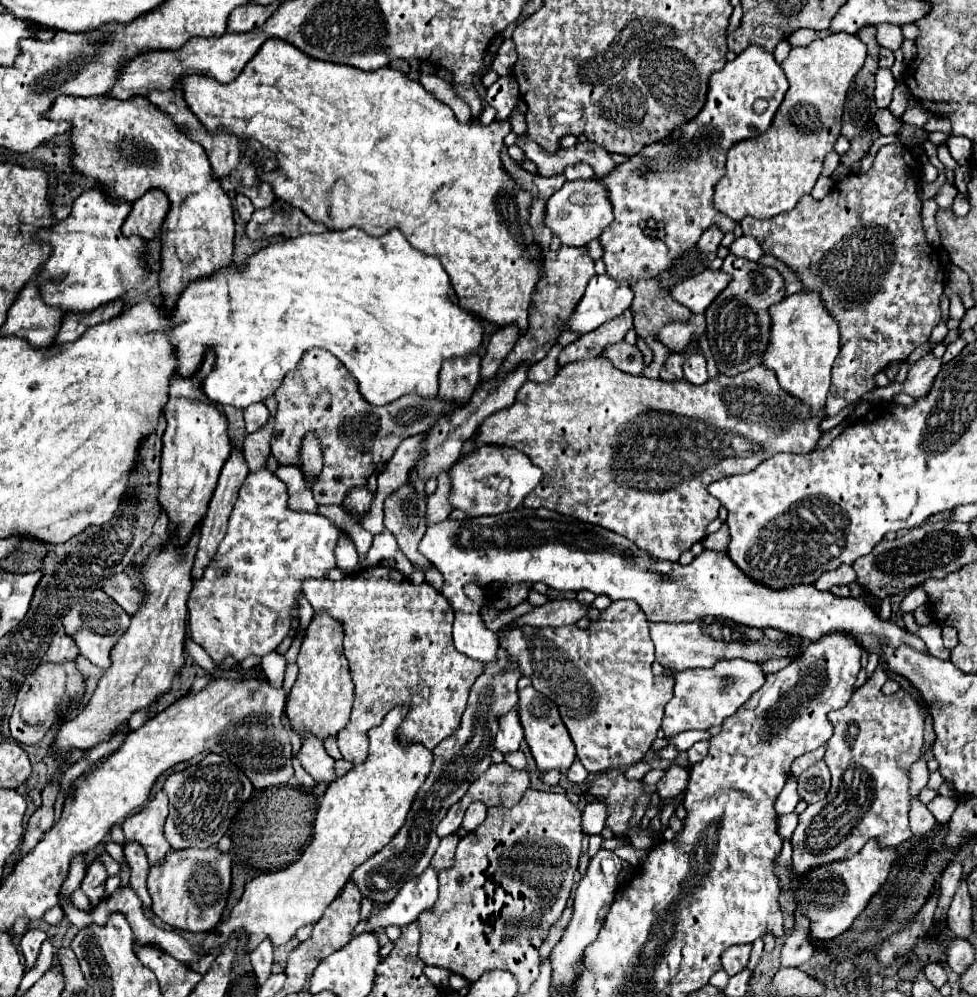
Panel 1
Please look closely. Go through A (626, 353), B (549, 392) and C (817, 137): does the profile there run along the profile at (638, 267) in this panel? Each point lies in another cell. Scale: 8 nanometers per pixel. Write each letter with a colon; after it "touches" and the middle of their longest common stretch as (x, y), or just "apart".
A: apart
B: apart
C: touches (746, 139)

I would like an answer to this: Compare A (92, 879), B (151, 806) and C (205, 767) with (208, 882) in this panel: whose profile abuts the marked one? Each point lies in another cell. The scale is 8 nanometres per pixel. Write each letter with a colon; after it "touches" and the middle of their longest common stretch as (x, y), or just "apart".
A: apart
B: touches (163, 860)
C: touches (195, 848)

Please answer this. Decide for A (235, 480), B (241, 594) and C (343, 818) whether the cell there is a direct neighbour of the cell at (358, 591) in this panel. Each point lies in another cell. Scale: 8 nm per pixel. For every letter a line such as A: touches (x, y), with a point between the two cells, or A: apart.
A: apart
B: touches (309, 578)
C: touches (395, 733)

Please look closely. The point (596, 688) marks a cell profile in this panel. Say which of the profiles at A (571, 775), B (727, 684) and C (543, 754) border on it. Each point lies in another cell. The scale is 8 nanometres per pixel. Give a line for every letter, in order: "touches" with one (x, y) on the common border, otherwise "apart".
A: touches (582, 765)
B: touches (668, 701)
C: touches (559, 715)

